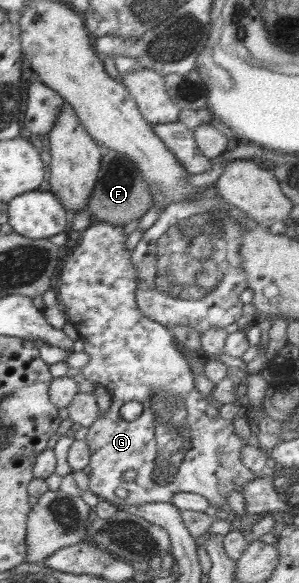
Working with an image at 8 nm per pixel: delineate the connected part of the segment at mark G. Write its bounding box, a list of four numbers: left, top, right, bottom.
[57,221,256,509]

